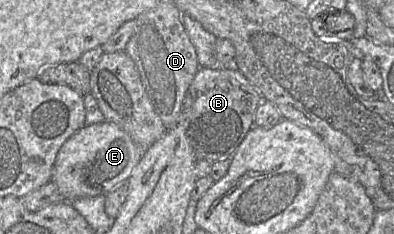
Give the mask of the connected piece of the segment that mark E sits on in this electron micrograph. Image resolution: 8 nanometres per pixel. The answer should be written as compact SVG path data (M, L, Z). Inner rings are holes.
M103 121L90 126L85 125L61 146L55 159L51 182L55 183L67 202L80 198L105 196L118 185L125 184L128 181L142 153L143 151L131 137L114 123Z

